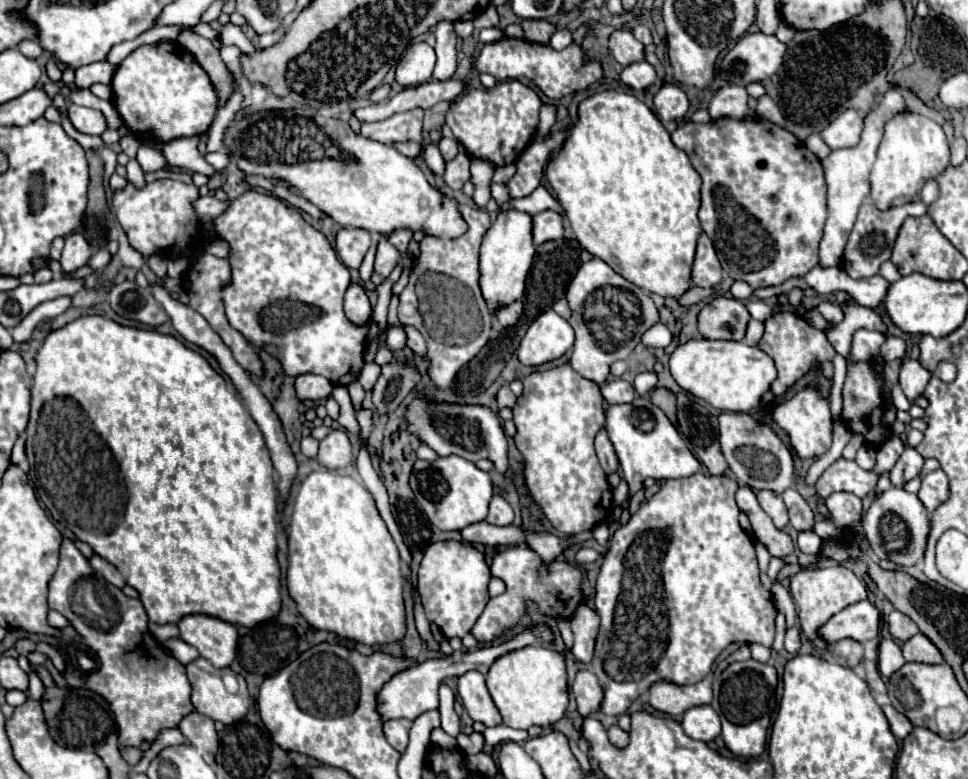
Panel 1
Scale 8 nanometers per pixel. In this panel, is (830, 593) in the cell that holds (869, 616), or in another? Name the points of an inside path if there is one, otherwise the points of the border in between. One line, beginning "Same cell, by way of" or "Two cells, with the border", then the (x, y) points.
Two cells, with the border (830, 644), (818, 634), (822, 624), (827, 623), (833, 615), (842, 611), (845, 607), (870, 599)

